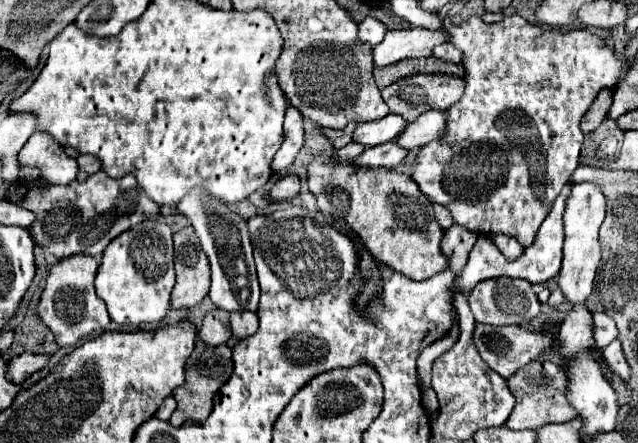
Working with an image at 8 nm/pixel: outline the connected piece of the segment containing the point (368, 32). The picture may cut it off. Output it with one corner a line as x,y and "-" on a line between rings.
364,18
360,22
360,40
370,46
380,44
380,40
384,40
384,32
388,32
388,28
378,18

